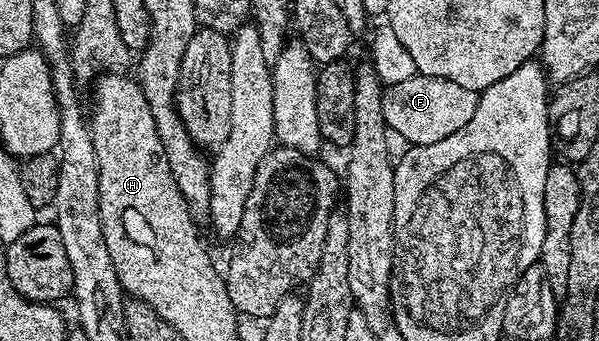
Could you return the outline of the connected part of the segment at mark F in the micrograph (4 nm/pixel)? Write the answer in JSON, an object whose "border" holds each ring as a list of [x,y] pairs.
{"border":[[[417,75],[384,89],[382,115],[385,125],[389,129],[398,131],[408,141],[409,146],[429,145],[430,143],[438,143],[438,139],[446,139],[446,135],[454,135],[454,131],[458,131],[458,127],[466,127],[466,123],[470,123],[470,118],[474,115],[479,102],[480,99],[475,89],[458,87],[458,83],[447,81],[441,77]]]}

